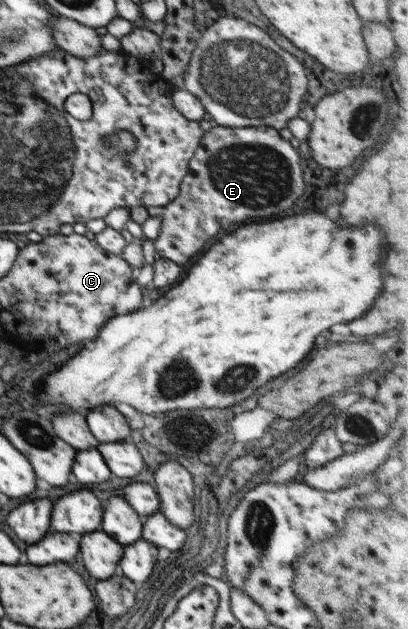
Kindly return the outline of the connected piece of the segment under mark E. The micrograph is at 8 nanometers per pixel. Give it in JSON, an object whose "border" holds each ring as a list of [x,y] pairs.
{"border":[[[217,124],[205,132],[201,145],[194,152],[187,174],[183,177],[179,195],[161,208],[161,231],[153,241],[158,258],[172,260],[177,264],[187,264],[195,254],[199,254],[205,244],[217,238],[225,230],[235,230],[237,226],[281,214],[291,208],[293,202],[303,194],[303,170],[301,160],[295,148],[279,136],[275,128],[261,125],[259,127],[225,128]]]}

